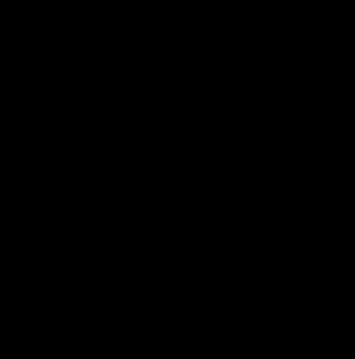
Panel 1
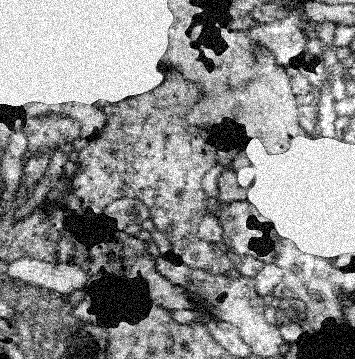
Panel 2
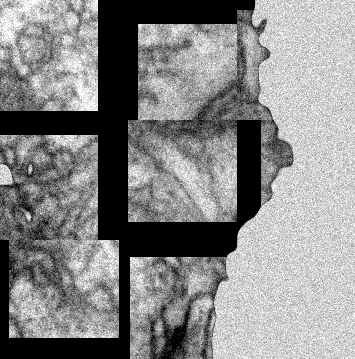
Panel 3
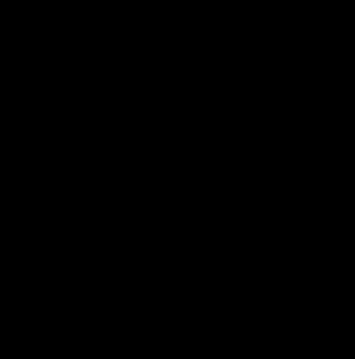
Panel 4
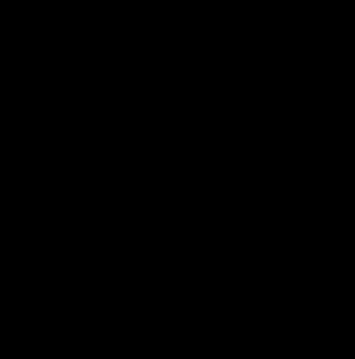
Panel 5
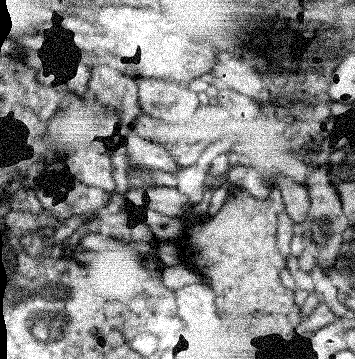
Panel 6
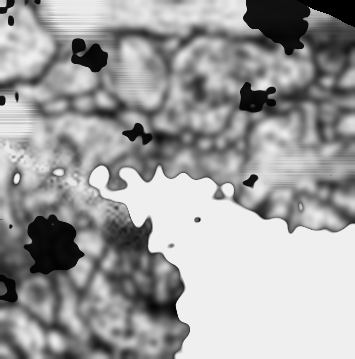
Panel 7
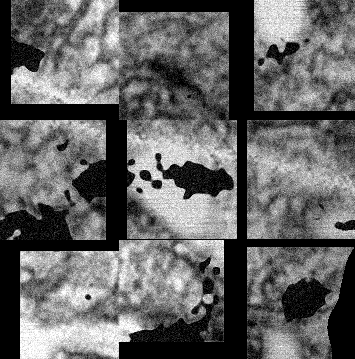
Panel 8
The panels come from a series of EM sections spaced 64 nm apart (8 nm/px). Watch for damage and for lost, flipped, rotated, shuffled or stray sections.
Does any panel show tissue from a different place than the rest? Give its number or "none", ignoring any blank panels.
6

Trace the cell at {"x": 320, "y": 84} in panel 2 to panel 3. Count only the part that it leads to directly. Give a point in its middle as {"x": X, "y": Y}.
{"x": 42, "y": 159}

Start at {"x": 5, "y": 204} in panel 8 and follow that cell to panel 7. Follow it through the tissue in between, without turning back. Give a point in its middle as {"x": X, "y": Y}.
{"x": 86, "y": 103}

